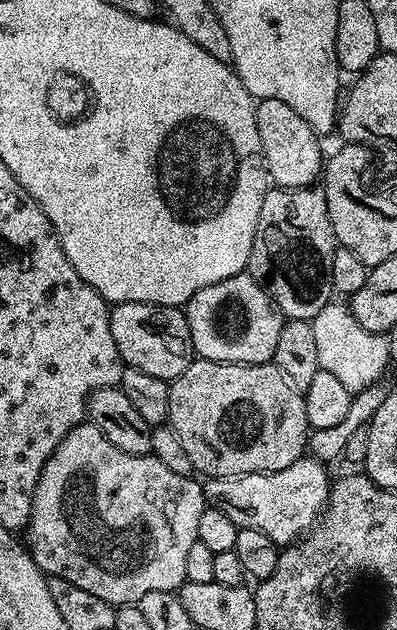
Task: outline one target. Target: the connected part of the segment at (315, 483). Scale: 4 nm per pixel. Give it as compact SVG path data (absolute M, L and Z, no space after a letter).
M306 455L298 459L295 463L291 463L291 467L283 467L283 471L275 471L274 473L244 473L242 477L210 477L204 482L203 488L205 491L206 502L212 508L223 511L223 515L227 515L227 519L231 519L231 523L235 523L238 529L250 529L251 531L263 531L263 535L267 535L267 539L271 539L278 547L292 545L302 535L308 534L309 530L313 528L315 522L320 518L324 507L329 502L329 486L331 484L331 476L324 464L318 461L312 455Z

